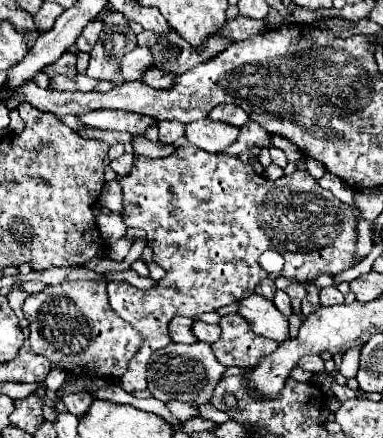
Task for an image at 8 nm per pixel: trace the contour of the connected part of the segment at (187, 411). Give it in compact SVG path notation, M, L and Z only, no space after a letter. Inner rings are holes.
M166 402L166 406L172 412L172 416L178 418L180 422L186 422L190 418L200 418L198 408L190 406L190 404L184 404L184 402Z

